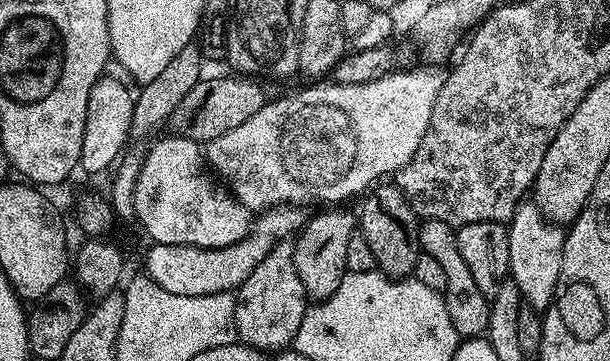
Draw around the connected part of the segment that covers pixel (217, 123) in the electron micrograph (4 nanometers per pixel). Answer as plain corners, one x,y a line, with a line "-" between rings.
229,74
230,76
218,76
215,80
202,78
198,84
192,86
192,90
185,94
179,106
170,115
168,128
173,135
183,136
194,141
199,146
205,146
210,141
227,136
236,126
248,122
256,110
263,108
268,103
266,88
261,79
243,76
241,74

